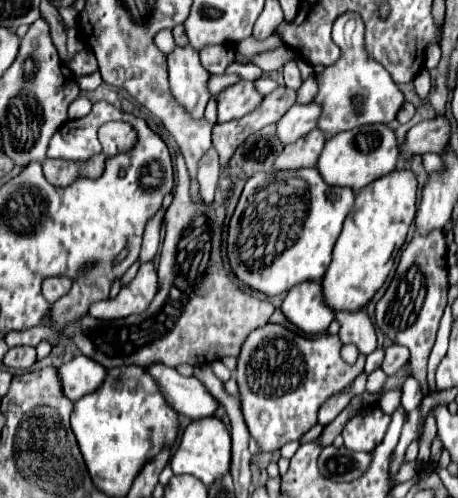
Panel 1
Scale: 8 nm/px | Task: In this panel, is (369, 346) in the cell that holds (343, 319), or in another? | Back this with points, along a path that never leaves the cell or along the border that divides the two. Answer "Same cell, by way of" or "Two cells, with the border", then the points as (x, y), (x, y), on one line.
Same cell, by way of (361, 329)

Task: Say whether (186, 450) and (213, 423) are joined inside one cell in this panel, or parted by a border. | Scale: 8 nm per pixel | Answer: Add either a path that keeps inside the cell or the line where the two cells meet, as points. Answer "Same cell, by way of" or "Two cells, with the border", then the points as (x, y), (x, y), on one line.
Same cell, by way of (202, 439)

